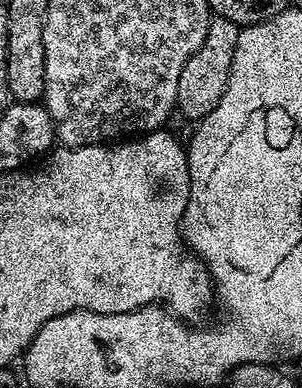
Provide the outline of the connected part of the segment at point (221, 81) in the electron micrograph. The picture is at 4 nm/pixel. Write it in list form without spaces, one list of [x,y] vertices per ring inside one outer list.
[[[214,16],[207,27],[207,39],[199,43],[199,51],[183,63],[183,71],[179,71],[179,83],[177,84],[176,112],[182,113],[190,123],[200,123],[204,117],[211,115],[215,107],[219,107],[219,99],[223,99],[223,91],[227,91],[227,79],[231,79],[231,63],[235,59],[235,43],[239,43],[239,35],[242,26],[231,23],[231,19],[223,19]]]

